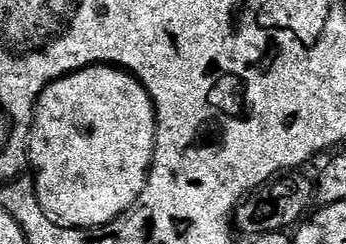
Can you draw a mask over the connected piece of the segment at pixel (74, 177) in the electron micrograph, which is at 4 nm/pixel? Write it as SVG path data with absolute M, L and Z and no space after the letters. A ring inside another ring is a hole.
M88 66L55 80L39 96L37 109L33 111L33 124L29 127L27 157L33 180L37 183L37 195L39 204L43 204L43 212L47 212L47 216L51 216L58 226L92 228L114 222L124 210L132 207L139 192L143 192L145 181L149 178L149 167L153 165L153 145L156 139L157 114L153 110L153 102L149 99L149 93L141 87L140 82L132 74L115 66Z

